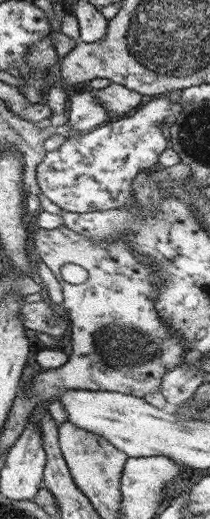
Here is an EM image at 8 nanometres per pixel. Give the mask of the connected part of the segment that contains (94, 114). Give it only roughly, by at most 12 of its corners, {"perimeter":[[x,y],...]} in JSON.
{"perimeter":[[92,93],[67,97],[69,130],[92,131],[107,111]]}

